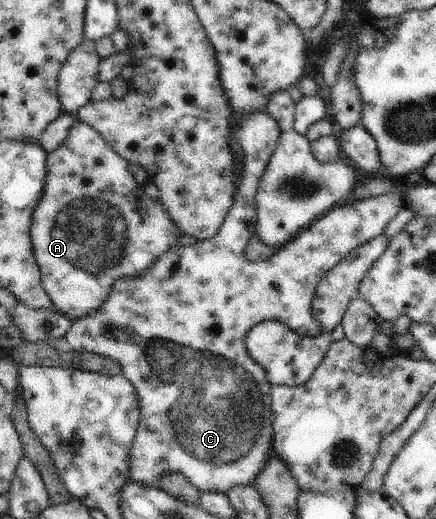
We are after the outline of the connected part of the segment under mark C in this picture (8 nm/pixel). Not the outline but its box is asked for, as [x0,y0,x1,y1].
[64,109,404,494]

